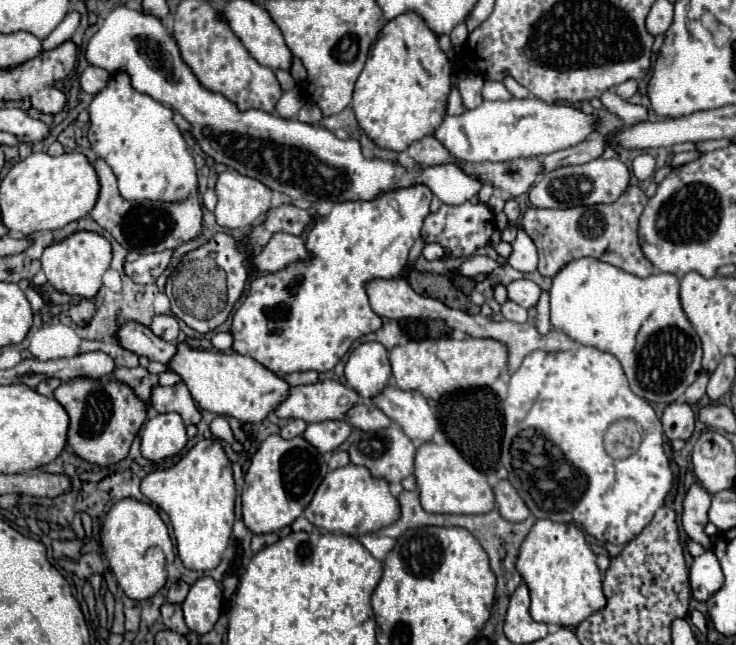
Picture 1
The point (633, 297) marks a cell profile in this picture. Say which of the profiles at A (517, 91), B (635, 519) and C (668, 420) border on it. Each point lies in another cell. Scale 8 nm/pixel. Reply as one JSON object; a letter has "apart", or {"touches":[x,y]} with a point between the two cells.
{"A":"apart","B":{"touches":[621,367]},"C":{"touches":[671,402]}}

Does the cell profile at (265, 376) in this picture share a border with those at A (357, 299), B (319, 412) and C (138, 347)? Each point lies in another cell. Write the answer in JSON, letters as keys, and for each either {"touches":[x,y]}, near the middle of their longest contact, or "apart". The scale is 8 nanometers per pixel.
{"A":{"touches":[257,361]},"B":{"touches":[282,399]},"C":{"touches":[175,354]}}

